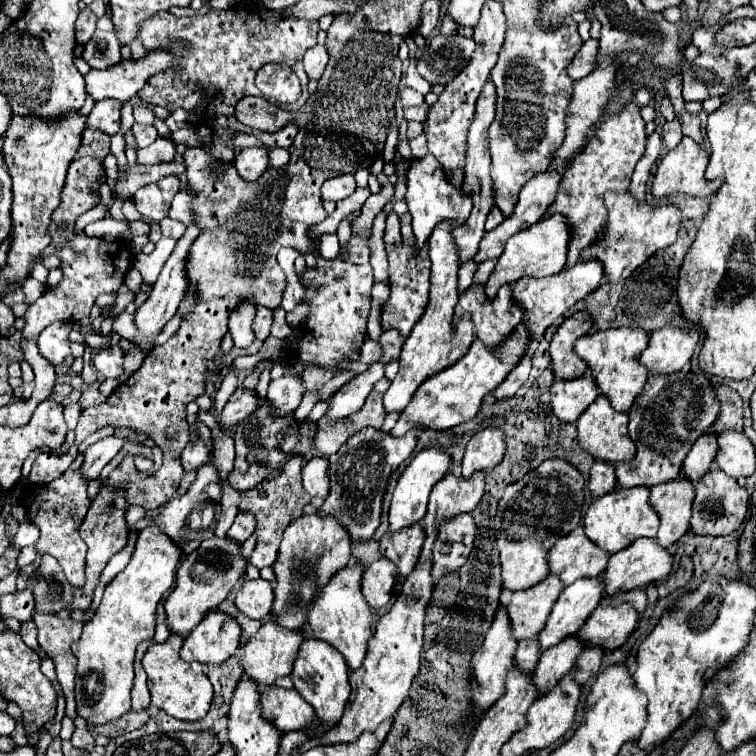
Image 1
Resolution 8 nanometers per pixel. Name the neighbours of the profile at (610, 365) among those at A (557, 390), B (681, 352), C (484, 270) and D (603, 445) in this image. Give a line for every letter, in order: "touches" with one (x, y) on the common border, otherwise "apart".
A: touches (594, 381)
B: touches (641, 353)
C: apart
D: touches (611, 405)

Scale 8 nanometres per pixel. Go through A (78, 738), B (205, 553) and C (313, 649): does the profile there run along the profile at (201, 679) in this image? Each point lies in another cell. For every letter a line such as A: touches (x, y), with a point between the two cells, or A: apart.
A: apart
B: touches (177, 634)
C: apart

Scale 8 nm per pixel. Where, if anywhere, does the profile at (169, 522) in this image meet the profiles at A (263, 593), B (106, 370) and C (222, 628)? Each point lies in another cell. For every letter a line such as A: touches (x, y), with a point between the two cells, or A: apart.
A: apart
B: apart
C: apart

